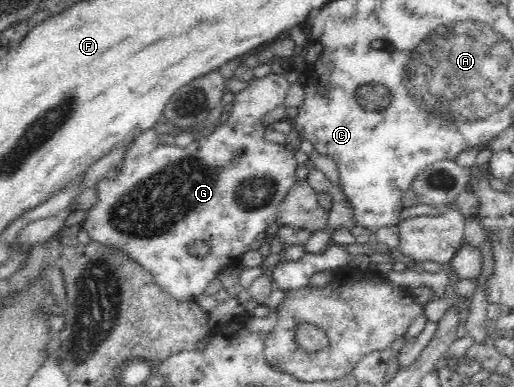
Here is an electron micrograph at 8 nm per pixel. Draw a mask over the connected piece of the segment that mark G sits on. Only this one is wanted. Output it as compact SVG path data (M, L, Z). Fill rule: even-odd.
M270 73L261 78L252 77L247 82L245 88L233 94L232 109L223 117L222 121L211 130L200 133L199 139L192 141L192 143L183 148L176 144L169 145L159 142L154 126L143 131L126 146L126 151L122 155L123 159L120 161L121 167L116 167L116 176L112 179L102 178L98 181L95 190L95 204L86 209L80 231L86 232L90 240L106 244L106 246L112 246L120 254L124 254L126 258L132 258L136 264L140 264L144 270L148 270L152 274L156 286L160 290L164 290L166 294L170 294L172 298L176 298L180 302L187 302L201 293L204 294L204 290L212 280L216 280L224 269L241 265L241 257L249 249L249 245L263 238L266 227L277 218L278 205L282 203L286 191L296 181L294 170L296 169L297 162L282 144L274 144L274 142L266 140L264 132L268 127L261 122L269 111L276 109L276 107L283 103L290 83L291 80L287 79L287 75L284 74L274 75ZM195 242L204 242L208 245L208 252L205 256L194 256L195 254L189 252L190 247Z

